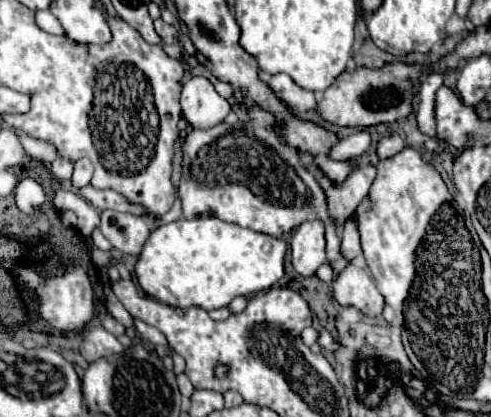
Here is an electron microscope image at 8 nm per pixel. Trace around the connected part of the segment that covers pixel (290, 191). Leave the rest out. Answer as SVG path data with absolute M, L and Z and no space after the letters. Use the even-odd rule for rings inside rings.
M252 121L236 125L218 123L210 129L192 129L186 139L186 145L182 145L184 161L182 161L182 179L180 179L180 199L182 199L182 211L186 219L192 219L204 211L212 211L216 217L228 223L236 223L240 227L250 227L252 231L260 231L266 235L280 237L282 231L294 231L302 223L310 219L318 219L326 227L326 257L330 263L344 261L344 255L340 251L340 227L330 219L328 207L326 207L326 193L322 187L318 187L318 179L306 167L302 167L302 161L298 159L298 151L288 147L274 131L254 125Z

